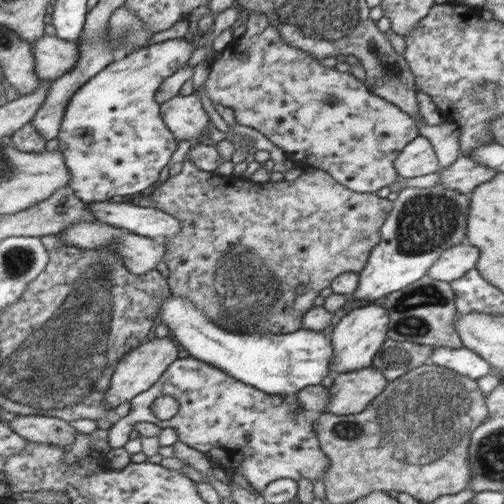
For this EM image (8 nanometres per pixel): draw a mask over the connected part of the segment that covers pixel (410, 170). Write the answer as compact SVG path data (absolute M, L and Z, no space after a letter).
M419 135L411 140L395 161L396 173L404 178L432 174L441 169L433 144Z

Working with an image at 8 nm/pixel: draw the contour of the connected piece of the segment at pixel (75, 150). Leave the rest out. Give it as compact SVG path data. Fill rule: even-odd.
M198 36L192 41L175 38L140 47L103 68L72 96L61 121L58 151L72 178L69 185L82 202L106 201L113 196L140 192L159 180L160 172L171 165L172 155L178 149L176 142L180 140L161 120L160 104L155 100L155 93L163 80L187 66L191 54L198 48L197 39Z

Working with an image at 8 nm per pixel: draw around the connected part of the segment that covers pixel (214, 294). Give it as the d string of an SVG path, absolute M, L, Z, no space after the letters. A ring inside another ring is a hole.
M187 159L183 162L181 173L165 179L163 183L149 197L162 211L174 216L181 225L181 230L170 237L170 240L161 240L166 250L165 263L169 275L167 277L171 294L178 297L188 297L194 301L198 310L202 309L206 315L212 317L214 323L222 328L228 328L234 332L254 333L291 333L302 328L302 317L306 311L314 307L314 299L320 295L321 290L328 288L330 283L344 272L359 273L366 265L372 248L382 240L381 229L392 212L393 202L387 198L381 198L376 193L361 193L346 188L328 172L317 170L312 174L302 173L296 180L281 180L277 182L266 181L257 183L252 180L234 175L218 175L214 172L206 173L198 169ZM302 284L306 287L303 294L296 293L296 286Z

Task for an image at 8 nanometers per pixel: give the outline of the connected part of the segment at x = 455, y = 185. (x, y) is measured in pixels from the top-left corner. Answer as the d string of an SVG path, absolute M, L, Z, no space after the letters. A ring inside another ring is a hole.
M469 157L458 158L451 166L440 172L439 184L462 194L470 194L480 183L490 181L496 170L478 165Z

